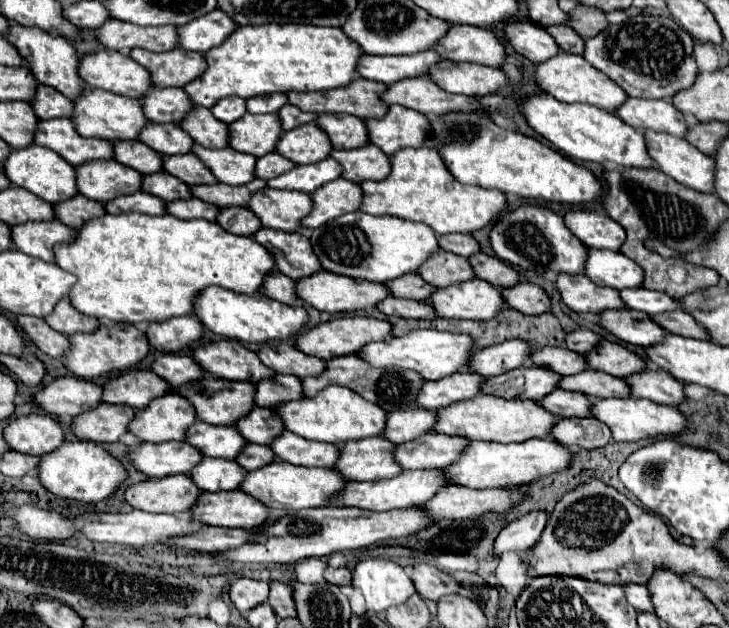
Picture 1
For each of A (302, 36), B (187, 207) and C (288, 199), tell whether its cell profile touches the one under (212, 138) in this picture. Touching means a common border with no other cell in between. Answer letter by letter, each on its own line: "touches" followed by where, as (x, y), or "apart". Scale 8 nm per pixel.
A: touches (201, 106)
B: apart
C: apart

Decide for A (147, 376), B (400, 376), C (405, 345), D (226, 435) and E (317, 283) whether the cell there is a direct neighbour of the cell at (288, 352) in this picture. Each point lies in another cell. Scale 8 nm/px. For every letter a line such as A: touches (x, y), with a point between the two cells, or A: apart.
A: apart
B: touches (315, 375)
C: apart
D: apart
E: apart

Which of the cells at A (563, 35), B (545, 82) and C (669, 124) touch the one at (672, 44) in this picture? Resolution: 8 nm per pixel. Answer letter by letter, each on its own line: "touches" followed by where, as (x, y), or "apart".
A: touches (583, 46)
B: touches (605, 75)
C: touches (648, 98)

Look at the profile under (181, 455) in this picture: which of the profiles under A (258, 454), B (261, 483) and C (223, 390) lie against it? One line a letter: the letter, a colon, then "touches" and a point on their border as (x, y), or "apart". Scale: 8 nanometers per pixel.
A: apart
B: apart
C: apart

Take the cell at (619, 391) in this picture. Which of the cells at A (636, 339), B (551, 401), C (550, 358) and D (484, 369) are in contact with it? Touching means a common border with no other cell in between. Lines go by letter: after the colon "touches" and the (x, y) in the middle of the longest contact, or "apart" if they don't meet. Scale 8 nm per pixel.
A: apart
B: touches (575, 391)
C: touches (574, 373)
D: apart

